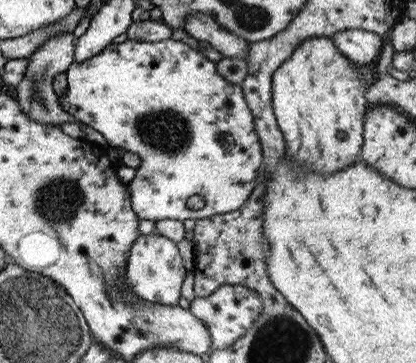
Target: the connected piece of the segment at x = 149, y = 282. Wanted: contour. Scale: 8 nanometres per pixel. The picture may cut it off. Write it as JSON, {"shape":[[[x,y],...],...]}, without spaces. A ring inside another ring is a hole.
{"shape":[[[138,235],[130,245],[125,264],[125,278],[140,299],[164,306],[174,306],[180,300],[180,284],[186,274],[175,242],[158,235]]]}

